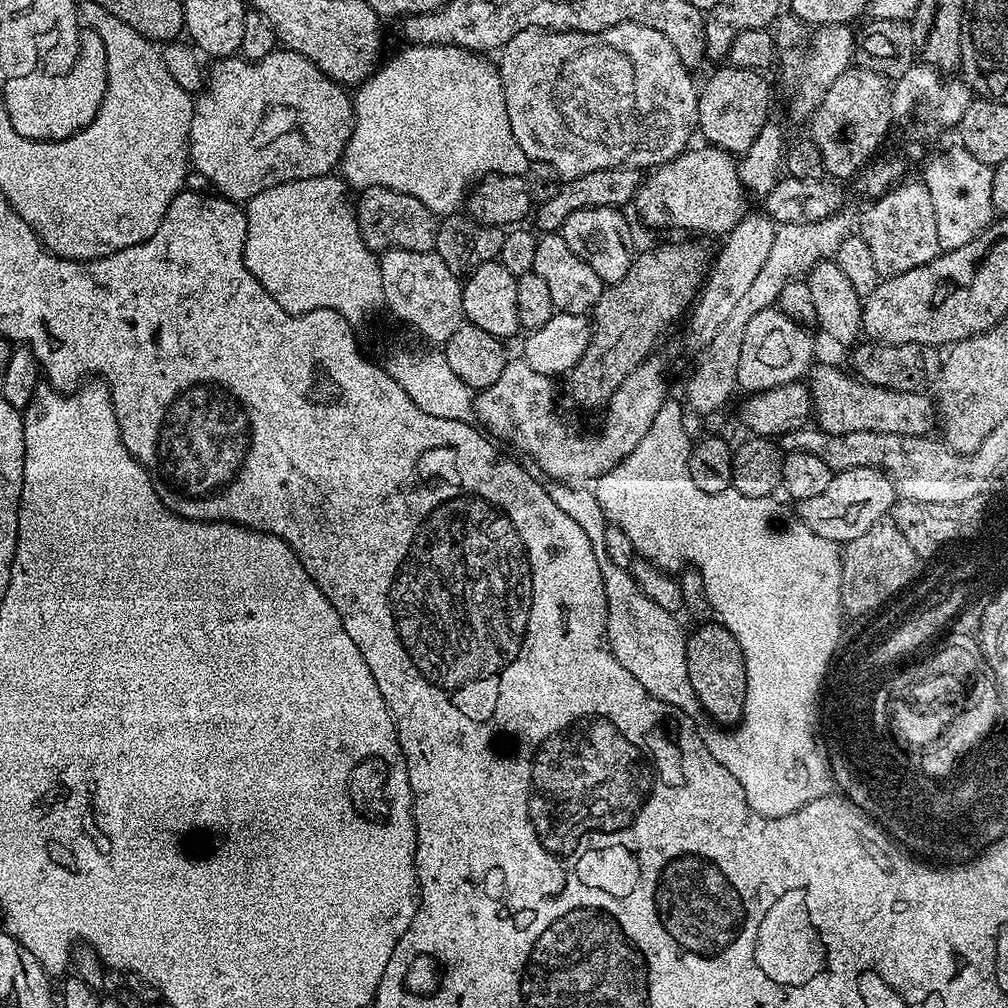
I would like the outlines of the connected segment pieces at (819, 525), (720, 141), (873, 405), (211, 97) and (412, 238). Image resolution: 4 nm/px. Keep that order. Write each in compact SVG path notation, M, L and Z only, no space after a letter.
M866 467L842 470L830 478L830 486L826 486L822 494L799 501L798 519L814 530L818 538L826 538L837 546L843 546L861 534L866 534L874 522L885 519L897 499L896 487L892 485L891 478L880 469Z
M720 66L716 73L709 78L705 84L699 89L696 97L696 123L698 132L705 136L707 143L714 148L721 148L724 152L733 154L743 154L746 150L750 150L750 146L754 142L754 138L758 138L758 134L769 123L768 116L768 84L763 79L761 73L754 70L746 70L745 68L733 68L731 66Z
M813 363L806 376L808 392L812 395L812 411L815 427L835 436L851 432L885 432L886 434L902 434L903 436L926 436L933 430L934 404L931 399L924 397L923 391L892 392L888 388L879 388L873 384L865 384L855 375L843 372L832 364Z
M277 50L261 60L246 60L243 58L220 58L215 61L212 69L207 69L206 79L202 85L202 91L195 97L195 108L193 110L192 121L190 122L188 155L193 169L197 168L210 183L219 195L237 202L251 202L258 194L270 190L279 184L288 184L292 180L305 180L315 176L326 176L333 171L332 168L341 163L344 155L344 147L352 139L352 129L354 127L354 100L348 96L343 87L331 80L313 60L307 56L298 54L291 50Z
M366 188L359 193L360 201L355 201L356 221L360 227L360 233L364 243L377 253L387 252L390 248L398 250L414 250L415 252L430 252L437 247L438 241L438 217L418 198L412 196L411 191L400 192L396 188Z

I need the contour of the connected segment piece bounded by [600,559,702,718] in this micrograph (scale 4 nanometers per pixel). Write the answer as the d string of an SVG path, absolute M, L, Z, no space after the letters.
M605 559L600 569L602 586L606 590L608 599L608 645L612 647L612 653L618 658L618 662L622 662L622 666L626 666L626 670L630 670L630 674L634 674L634 678L638 678L638 682L642 682L642 686L646 686L646 690L654 694L654 698L682 710L690 717L699 717L702 712L700 700L690 686L690 678L686 670L686 646L688 645L685 639L686 632L680 629L680 624L673 615L657 609L652 601L638 590L635 578L628 568Z

